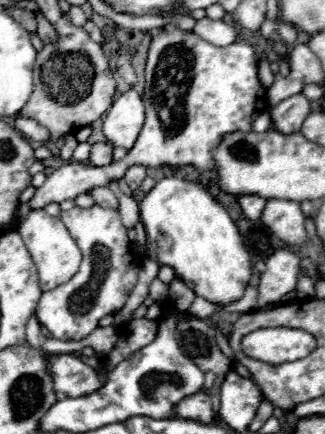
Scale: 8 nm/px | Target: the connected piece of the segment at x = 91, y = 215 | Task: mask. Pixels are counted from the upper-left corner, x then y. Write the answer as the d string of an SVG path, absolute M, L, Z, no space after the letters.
M98 204L92 208L74 206L72 210L62 212L60 220L76 240L84 258L72 280L42 294L36 308L36 318L52 332L54 338L84 340L98 328L98 322L104 316L116 314L120 308L124 308L138 280L138 262L132 256L130 240L118 210Z

